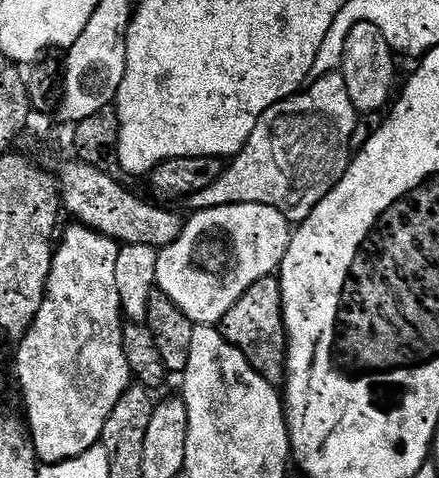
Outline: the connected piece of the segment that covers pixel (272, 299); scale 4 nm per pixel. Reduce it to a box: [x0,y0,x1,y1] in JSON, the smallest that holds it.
[219,276,287,384]

